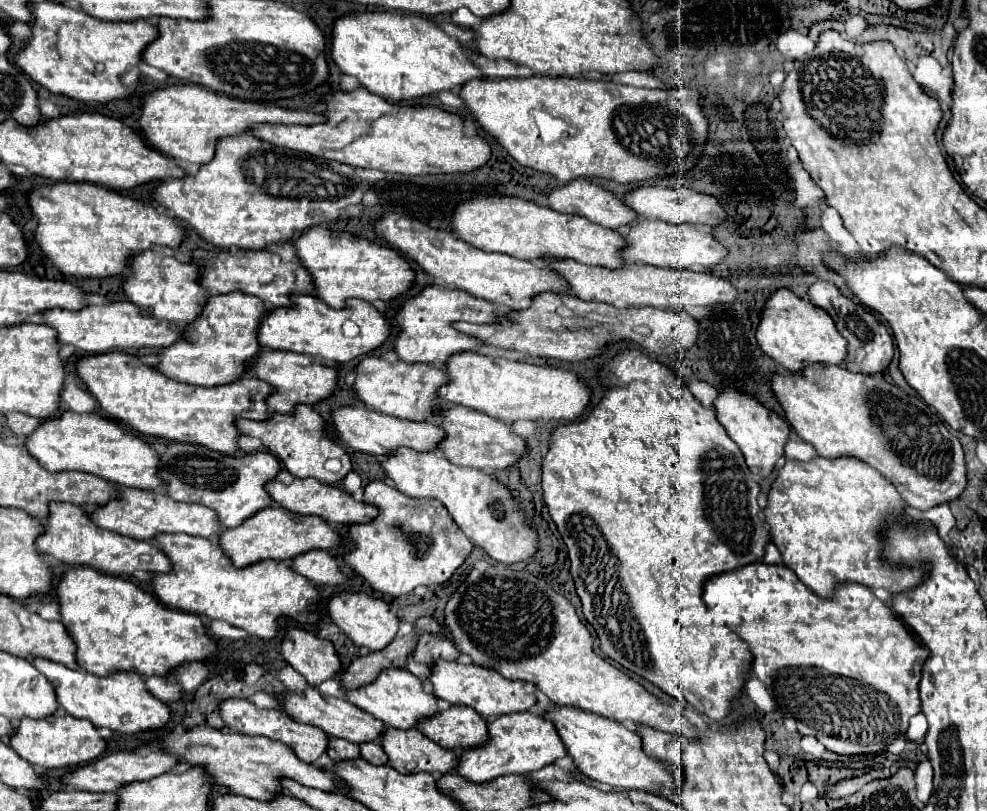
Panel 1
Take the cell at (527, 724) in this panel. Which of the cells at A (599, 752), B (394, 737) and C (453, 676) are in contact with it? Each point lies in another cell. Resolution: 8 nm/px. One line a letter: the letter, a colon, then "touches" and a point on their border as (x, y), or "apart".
A: touches (556, 731)
B: touches (458, 760)
C: touches (507, 714)

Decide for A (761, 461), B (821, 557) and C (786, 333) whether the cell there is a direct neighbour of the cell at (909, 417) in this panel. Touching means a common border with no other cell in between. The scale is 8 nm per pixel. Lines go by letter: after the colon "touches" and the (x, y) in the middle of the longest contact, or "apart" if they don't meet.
A: touches (788, 424)
B: touches (872, 468)
C: touches (812, 363)

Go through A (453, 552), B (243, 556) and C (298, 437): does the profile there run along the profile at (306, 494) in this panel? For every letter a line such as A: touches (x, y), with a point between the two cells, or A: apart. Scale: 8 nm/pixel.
A: touches (368, 521)
B: touches (301, 513)
C: touches (317, 479)

